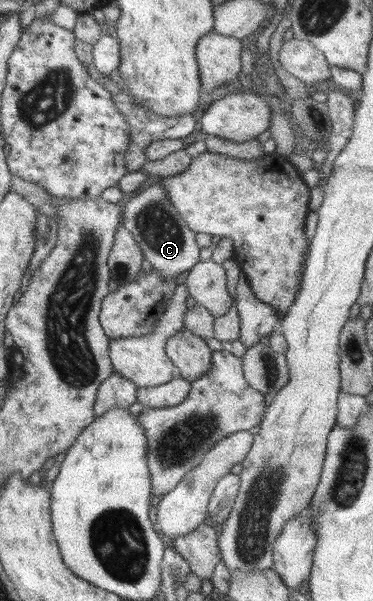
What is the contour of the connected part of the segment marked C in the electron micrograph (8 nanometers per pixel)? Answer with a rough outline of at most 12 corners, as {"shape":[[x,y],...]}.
{"shape":[[160,182],[124,203],[121,225],[163,280],[200,261],[197,233]]}

